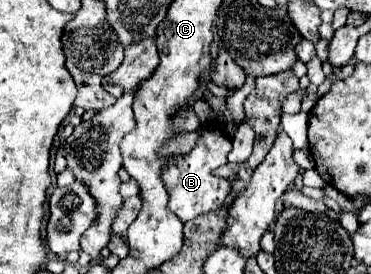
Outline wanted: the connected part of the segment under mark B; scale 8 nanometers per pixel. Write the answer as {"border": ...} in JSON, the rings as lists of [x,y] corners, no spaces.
{"border":[[[205,126],[199,142],[195,148],[185,154],[183,158],[171,160],[171,164],[163,170],[163,182],[167,184],[167,190],[171,194],[169,198],[169,208],[183,220],[193,220],[195,216],[215,212],[221,208],[231,192],[231,182],[225,178],[213,176],[213,170],[227,164],[227,154],[231,150],[231,140],[225,136],[223,130],[215,126]]]}

